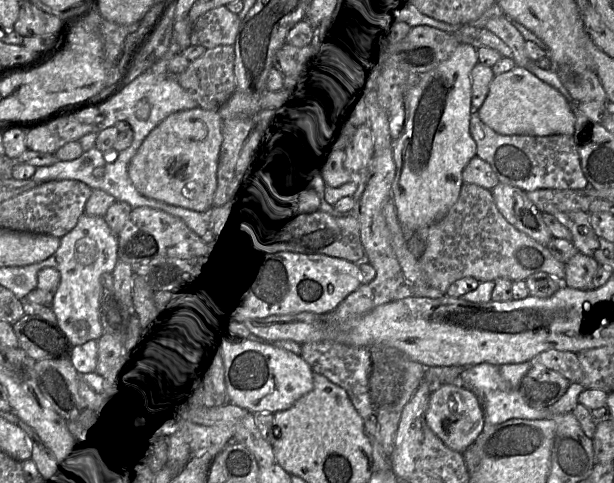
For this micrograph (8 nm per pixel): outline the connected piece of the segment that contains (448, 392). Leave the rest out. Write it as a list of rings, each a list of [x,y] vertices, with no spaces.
[[[443,384],[433,388],[425,412],[425,421],[448,448],[461,454],[474,443],[485,427],[479,398],[471,390],[454,384]]]

